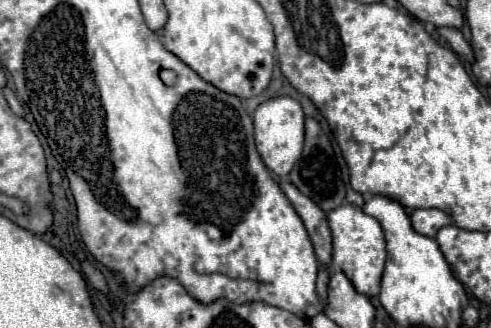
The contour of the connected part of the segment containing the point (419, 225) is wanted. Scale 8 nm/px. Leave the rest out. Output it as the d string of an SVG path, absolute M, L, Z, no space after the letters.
M429 208L429 210L415 210L411 214L411 224L413 228L423 234L423 236L429 236L433 238L443 226L451 224L451 216L443 210L437 210L437 208Z

